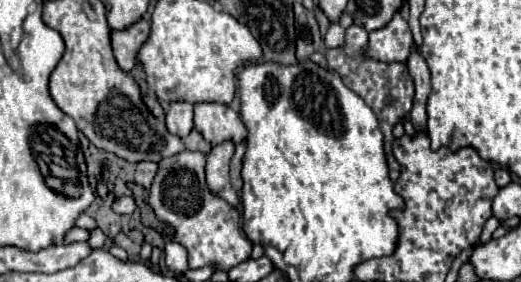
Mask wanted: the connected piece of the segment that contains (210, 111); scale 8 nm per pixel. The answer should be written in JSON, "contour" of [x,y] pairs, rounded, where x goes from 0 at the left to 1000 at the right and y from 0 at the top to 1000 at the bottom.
{"contour":[[[374,365],[374,457],[405,514],[420,514],[436,493],[455,514],[474,486],[474,457],[459,401],[424,365]]]}

